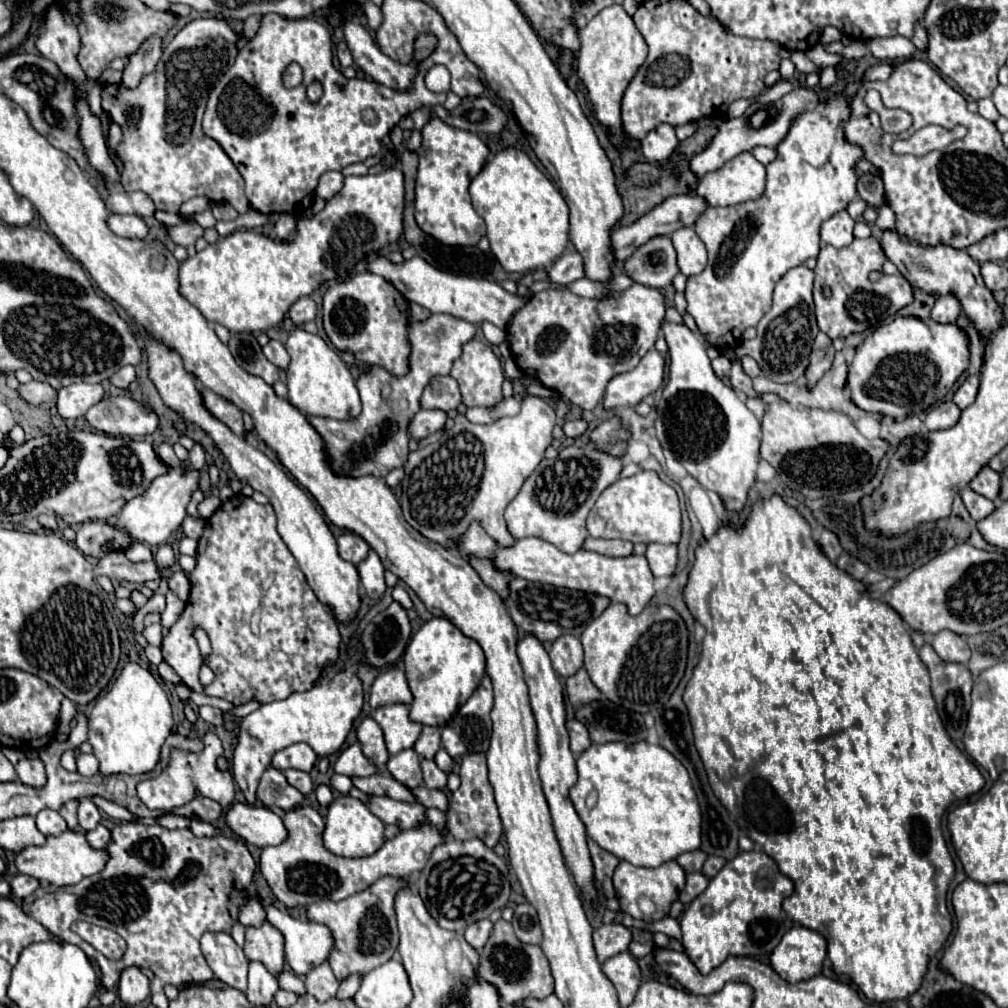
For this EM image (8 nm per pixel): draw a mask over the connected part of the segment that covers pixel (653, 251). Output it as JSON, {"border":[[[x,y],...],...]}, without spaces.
{"border":[[[654,237],[646,245],[634,251],[624,263],[624,271],[638,283],[664,289],[672,285],[672,279],[678,273],[676,251],[668,237]]]}

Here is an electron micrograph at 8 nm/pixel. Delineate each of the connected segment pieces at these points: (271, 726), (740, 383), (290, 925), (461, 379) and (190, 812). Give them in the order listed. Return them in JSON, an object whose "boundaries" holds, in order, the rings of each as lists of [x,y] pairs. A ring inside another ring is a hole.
{"boundaries":[[[[340,671],[328,683],[316,683],[310,691],[292,693],[288,699],[260,705],[256,711],[244,717],[240,723],[238,745],[232,759],[232,777],[246,795],[246,801],[256,801],[256,787],[260,775],[266,767],[270,767],[276,751],[304,741],[310,743],[318,757],[336,753],[346,741],[354,719],[362,711],[362,697],[364,695],[360,679],[352,671]]],[[[738,357],[732,359],[732,369],[730,369],[730,383],[736,391],[744,393],[746,397],[756,397],[752,385],[750,385],[750,377],[744,373],[742,369],[742,361]]],[[[266,907],[268,921],[284,935],[284,957],[296,975],[306,975],[312,967],[328,959],[332,947],[330,929],[312,923],[292,919],[288,913],[276,907]]],[[[472,339],[470,343],[464,343],[462,345],[462,355],[454,361],[454,367],[452,367],[452,373],[450,377],[454,377],[460,385],[460,393],[462,393],[462,403],[466,407],[486,407],[486,409],[492,409],[496,407],[498,403],[502,403],[502,383],[504,383],[504,371],[502,371],[502,365],[498,361],[498,357],[494,355],[494,351]]],[[[196,795],[188,805],[182,805],[178,809],[174,809],[174,813],[182,815],[182,817],[188,817],[188,819],[214,821],[214,819],[218,819],[222,815],[222,807],[212,799]]]]}

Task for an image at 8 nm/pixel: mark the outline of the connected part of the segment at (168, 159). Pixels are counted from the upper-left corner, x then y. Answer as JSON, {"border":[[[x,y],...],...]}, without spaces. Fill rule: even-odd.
{"border":[[[194,19],[194,21],[190,21],[184,29],[180,29],[180,31],[174,35],[174,39],[164,47],[164,53],[162,53],[162,59],[160,59],[160,63],[158,63],[156,73],[144,77],[136,89],[126,89],[122,83],[118,83],[118,85],[104,85],[104,89],[102,89],[102,109],[110,113],[112,121],[116,121],[116,123],[122,127],[122,133],[124,133],[122,143],[116,147],[116,155],[124,161],[124,171],[122,171],[122,181],[120,181],[124,191],[144,191],[144,193],[154,201],[156,209],[160,209],[160,211],[170,211],[170,213],[176,213],[178,207],[180,207],[184,201],[188,201],[188,199],[192,199],[192,197],[200,197],[200,195],[204,195],[204,197],[208,197],[208,199],[212,199],[212,201],[228,201],[238,213],[246,213],[246,211],[250,209],[250,207],[248,207],[248,199],[246,199],[246,195],[244,195],[244,179],[242,179],[242,175],[238,173],[238,169],[234,167],[234,163],[230,161],[230,157],[226,155],[226,151],[222,151],[222,147],[220,147],[214,139],[206,137],[206,133],[202,131],[200,123],[196,123],[196,119],[202,119],[202,115],[204,115],[206,99],[208,99],[210,89],[220,81],[220,73],[222,73],[222,53],[224,53],[224,67],[230,65],[230,63],[236,59],[236,53],[238,53],[236,41],[238,41],[238,35],[228,27],[228,23],[226,23],[224,19]]]}

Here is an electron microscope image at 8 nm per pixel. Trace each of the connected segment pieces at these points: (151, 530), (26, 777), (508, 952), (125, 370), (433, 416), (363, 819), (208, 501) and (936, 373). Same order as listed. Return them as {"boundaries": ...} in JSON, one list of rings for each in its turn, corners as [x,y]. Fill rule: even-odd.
{"boundaries":[[[[182,461],[176,467],[168,467],[166,475],[160,475],[152,481],[152,485],[140,495],[128,501],[120,513],[120,525],[128,531],[128,535],[134,541],[142,541],[148,545],[160,545],[166,543],[174,529],[182,525],[186,519],[186,507],[190,503],[192,493],[200,485],[200,471],[188,469],[188,463]]],[[[20,759],[16,763],[16,773],[18,779],[22,783],[26,783],[28,787],[44,787],[46,785],[46,771],[44,771],[44,763],[40,759]]],[[[504,919],[494,923],[494,931],[488,943],[480,949],[482,959],[478,967],[478,975],[484,981],[490,981],[498,987],[504,1003],[520,1003],[524,999],[544,999],[554,993],[554,977],[550,973],[550,965],[546,955],[538,945],[524,945],[512,931],[512,925]]],[[[126,365],[122,367],[120,371],[116,371],[112,377],[110,377],[110,383],[118,389],[128,389],[128,385],[136,379],[136,373],[134,373],[134,367],[132,365]]],[[[434,409],[418,411],[408,425],[408,435],[414,441],[424,441],[428,435],[440,431],[444,427],[444,421],[446,421],[444,411],[438,411],[438,409],[436,411]]],[[[340,795],[328,805],[324,847],[340,857],[366,857],[376,853],[384,843],[384,823],[358,799],[350,795]]],[[[206,497],[202,503],[200,503],[200,507],[198,507],[198,513],[200,513],[200,517],[202,519],[208,519],[216,509],[220,507],[220,499],[218,497]]],[[[940,295],[932,309],[932,319],[938,323],[898,317],[870,333],[848,367],[846,385],[852,391],[852,401],[864,411],[894,417],[920,415],[938,405],[970,363],[968,335],[954,323],[960,313],[956,295]]]]}

